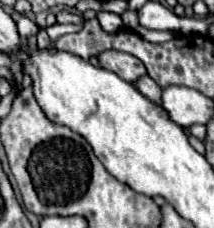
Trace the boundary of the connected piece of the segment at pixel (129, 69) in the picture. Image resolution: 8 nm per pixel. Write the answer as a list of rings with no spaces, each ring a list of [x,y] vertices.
[[[107,50],[99,56],[99,64],[105,70],[115,72],[119,78],[135,84],[143,74],[147,74],[147,70],[143,70],[143,64],[139,58],[135,58],[133,54],[125,54],[125,52],[117,52],[117,50]]]

